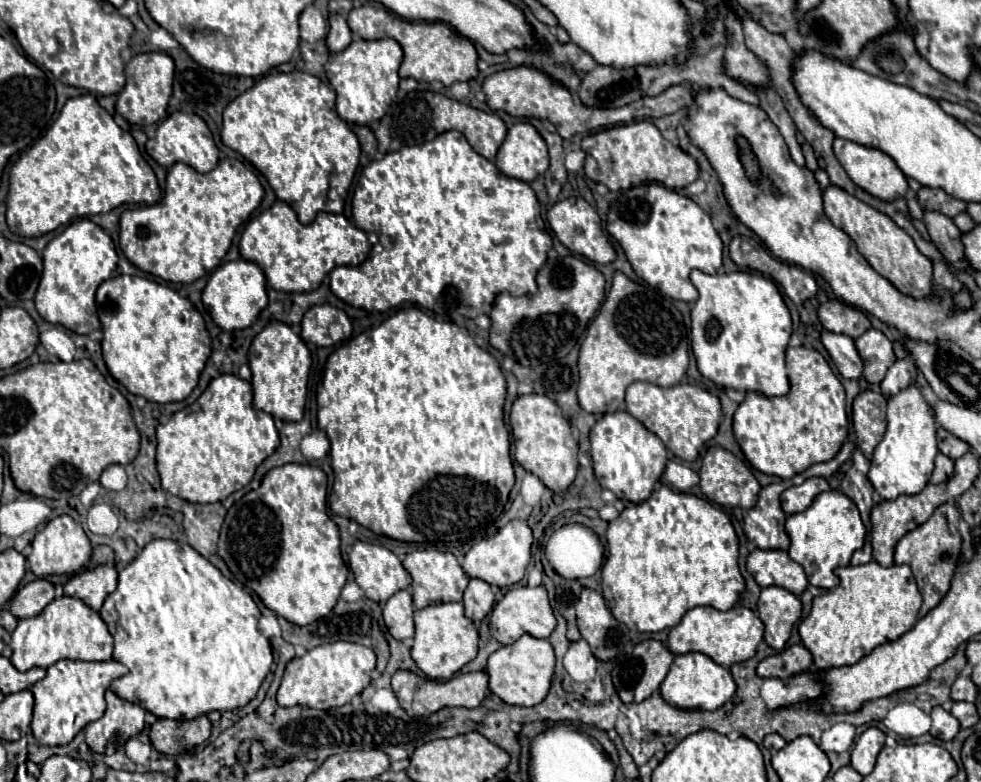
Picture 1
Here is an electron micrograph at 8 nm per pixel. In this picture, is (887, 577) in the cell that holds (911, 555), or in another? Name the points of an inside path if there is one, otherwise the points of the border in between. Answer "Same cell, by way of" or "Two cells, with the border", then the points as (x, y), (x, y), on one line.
Two cells, with the border (894, 564), (907, 564), (915, 575), (917, 586), (922, 594), (919, 618)

